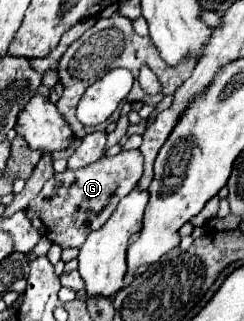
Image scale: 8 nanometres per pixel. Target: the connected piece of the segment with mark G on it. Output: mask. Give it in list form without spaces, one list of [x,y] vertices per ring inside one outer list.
[[[121,150],[117,156],[105,156],[85,168],[65,170],[55,174],[35,200],[27,206],[25,214],[41,236],[59,244],[61,248],[81,246],[91,230],[97,230],[113,214],[119,200],[127,196],[143,174],[143,158],[139,150]]]

